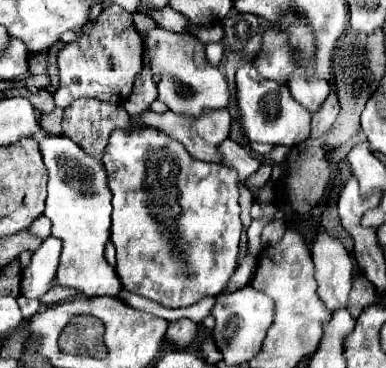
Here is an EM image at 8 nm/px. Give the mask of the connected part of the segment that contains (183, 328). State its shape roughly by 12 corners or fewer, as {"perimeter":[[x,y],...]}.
{"perimeter":[[188,318],[170,322],[166,338],[188,348],[198,336],[198,324]]}

